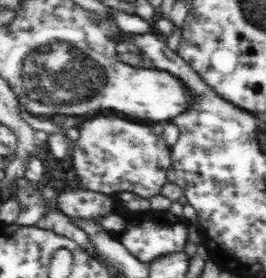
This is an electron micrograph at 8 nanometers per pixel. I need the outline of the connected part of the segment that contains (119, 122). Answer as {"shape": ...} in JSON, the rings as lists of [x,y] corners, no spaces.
{"shape":[[[96,117],[96,119],[92,119],[92,121],[86,121],[86,123],[77,126],[79,128],[80,137],[78,137],[76,143],[70,145],[70,153],[72,154],[73,167],[78,177],[79,187],[82,187],[82,189],[103,194],[115,194],[120,191],[130,191],[140,197],[150,198],[153,195],[160,194],[162,187],[169,182],[166,180],[166,177],[168,177],[168,169],[172,168],[171,150],[165,144],[162,136],[160,137],[154,134],[152,127],[148,127],[148,125],[140,125],[140,123],[132,123],[132,121],[126,121],[126,119],[120,119],[120,117]]]}

